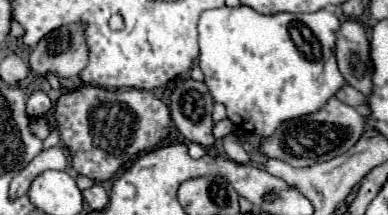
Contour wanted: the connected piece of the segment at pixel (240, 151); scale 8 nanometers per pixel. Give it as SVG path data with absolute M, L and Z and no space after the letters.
M236 132L236 134L230 134L230 136L224 138L224 150L226 150L228 158L232 158L234 162L246 164L246 162L250 160L248 154L246 154L246 150L244 150L242 144L240 144L240 134L238 134L238 132Z

